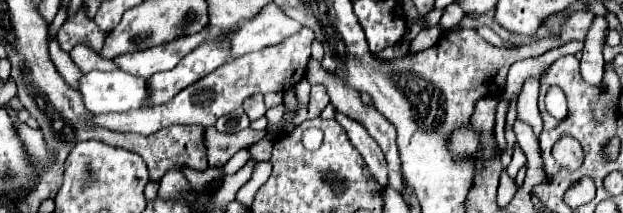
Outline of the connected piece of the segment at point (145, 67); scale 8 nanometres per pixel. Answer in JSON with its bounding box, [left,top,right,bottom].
[114,28,210,78]

